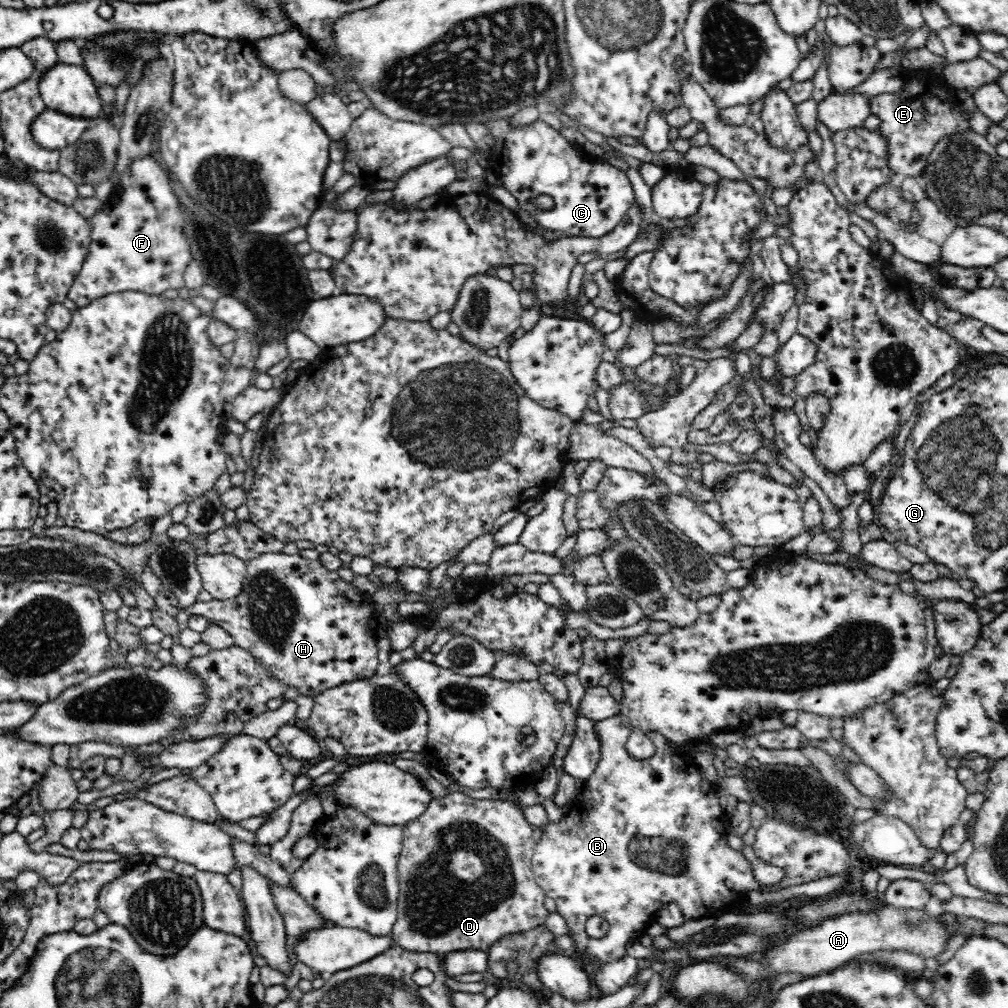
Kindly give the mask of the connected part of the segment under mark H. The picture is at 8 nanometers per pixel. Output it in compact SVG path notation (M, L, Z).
M281 551L262 554L248 561L246 569L242 593L233 601L196 602L182 609L190 616L203 616L221 626L234 638L236 646L248 649L262 660L272 677L280 679L284 685L296 686L300 694L315 697L334 686L372 678L381 670L376 640L382 632L368 626L368 622L378 615L371 606L370 595L360 594L352 584L343 582L335 571L327 570L318 560L306 560L298 554L283 554Z

